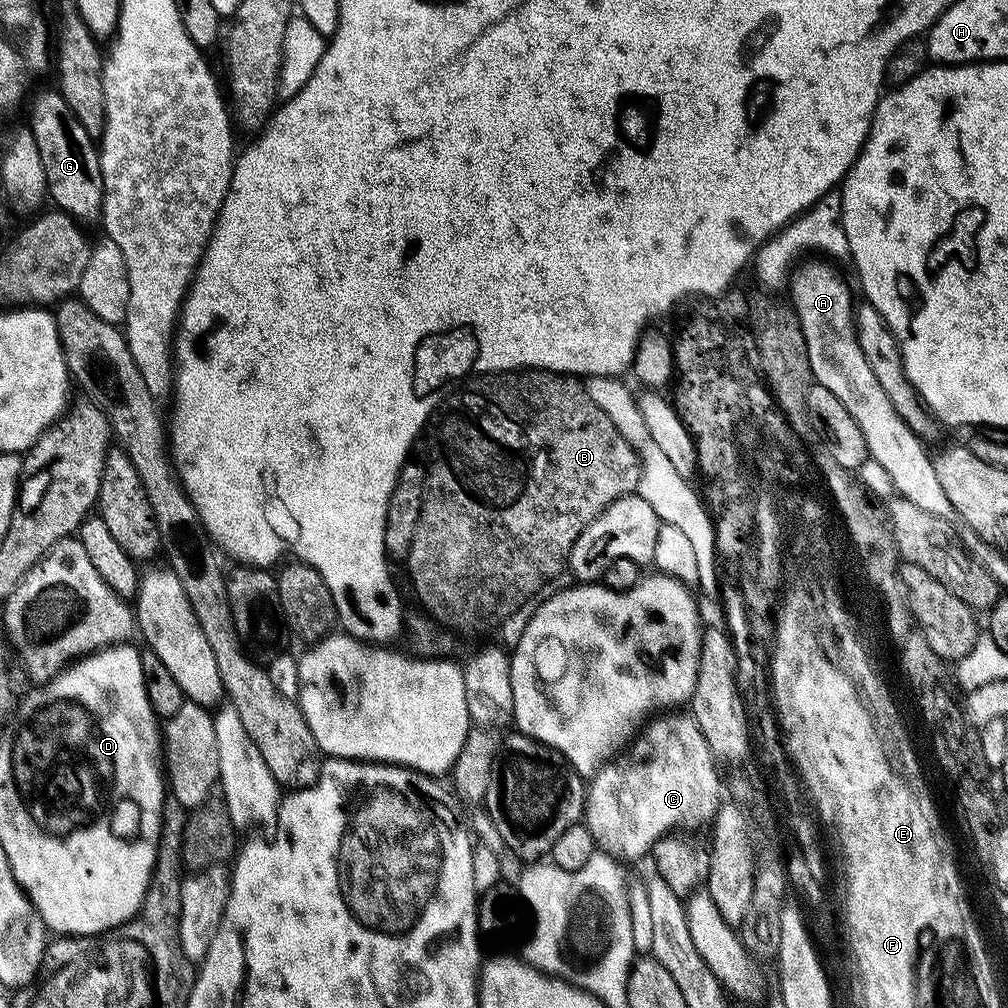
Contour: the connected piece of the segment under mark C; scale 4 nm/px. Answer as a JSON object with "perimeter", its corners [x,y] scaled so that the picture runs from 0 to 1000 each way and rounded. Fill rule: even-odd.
{"perimeter":[[[667,708],[656,709],[651,712],[656,714],[648,713],[642,719],[643,727],[641,722],[622,743],[619,749],[623,750],[616,749],[610,756],[600,758],[586,771],[581,782],[577,813],[591,833],[599,829],[599,821],[607,812],[611,796],[615,796],[617,802],[631,802],[631,810],[637,808],[641,812],[643,833],[649,829],[657,832],[672,823],[687,823],[683,821],[694,821],[709,814],[710,807],[716,801],[716,770],[714,774],[710,767],[711,755],[688,711],[685,708],[663,709]],[[611,786],[617,788],[617,794],[611,794]]]}

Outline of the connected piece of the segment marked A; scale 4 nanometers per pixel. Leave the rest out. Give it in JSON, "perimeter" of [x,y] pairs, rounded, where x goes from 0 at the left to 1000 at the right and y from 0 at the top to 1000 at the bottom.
{"perimeter":[[[813,256],[803,257],[795,261],[784,275],[784,305],[800,335],[800,351],[804,355],[807,378],[819,383],[819,387],[823,387],[823,391],[827,391],[827,395],[831,395],[831,399],[843,407],[843,415],[851,419],[855,435],[859,435],[862,453],[879,466],[892,491],[907,498],[907,502],[919,506],[924,512],[943,513],[942,494],[938,494],[938,486],[935,486],[935,478],[931,478],[931,470],[927,470],[925,452],[917,445],[920,444],[918,438],[909,433],[907,427],[895,419],[891,407],[883,403],[883,395],[879,395],[867,368],[859,359],[857,345],[849,334],[847,299],[840,280],[816,260],[821,261]]]}

